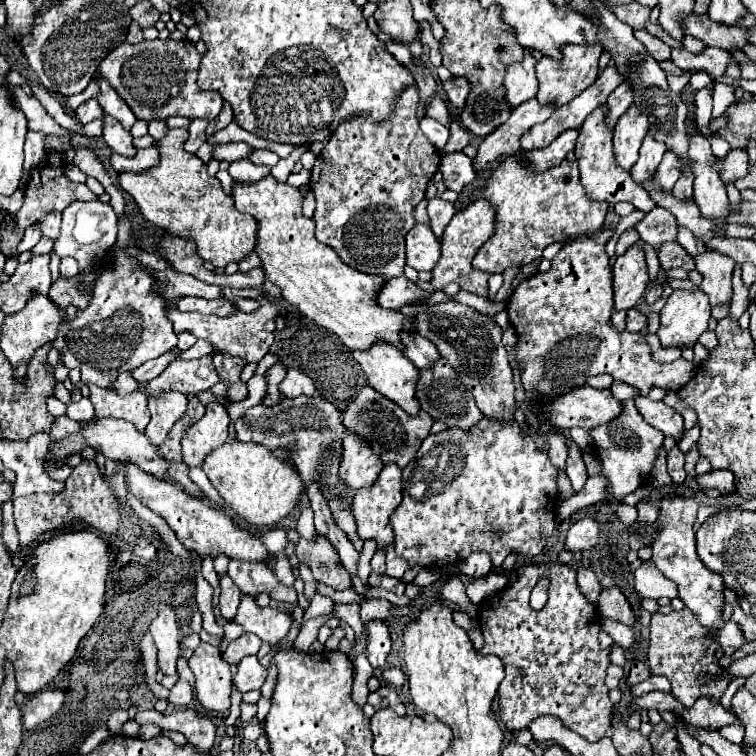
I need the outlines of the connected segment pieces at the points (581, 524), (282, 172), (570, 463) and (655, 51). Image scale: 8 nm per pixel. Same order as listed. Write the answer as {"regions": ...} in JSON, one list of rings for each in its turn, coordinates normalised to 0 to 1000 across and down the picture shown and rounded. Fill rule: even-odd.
{"regions":[[[[770,685],[754,696],[746,725],[751,730],[767,730],[767,728],[783,725],[791,717],[791,704],[794,704],[791,693],[783,685]]],[[[394,196],[394,198],[389,198],[381,209],[376,209],[376,212],[370,212],[362,222],[360,222],[360,233],[365,235],[365,241],[378,241],[381,238],[381,233],[386,230],[386,222],[389,222],[389,217],[397,212],[397,204],[402,201],[402,196]]],[[[749,577],[749,590],[751,590],[751,608],[749,608],[749,627],[757,638],[757,646],[762,651],[770,648],[770,643],[778,635],[778,624],[775,624],[775,614],[770,608],[770,595],[762,590],[762,585],[757,579]]],[[[841,40],[839,45],[854,61],[854,66],[862,71],[862,77],[868,77],[870,82],[878,82],[886,77],[886,61],[881,61],[870,48],[857,45],[854,40]]]]}

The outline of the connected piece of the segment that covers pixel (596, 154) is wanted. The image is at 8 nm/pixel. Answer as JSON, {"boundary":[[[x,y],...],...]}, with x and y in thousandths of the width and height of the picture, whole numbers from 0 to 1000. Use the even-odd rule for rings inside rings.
{"boundary":[[[799,140],[786,146],[772,159],[772,164],[767,169],[767,180],[762,185],[759,204],[762,204],[762,214],[765,214],[765,222],[767,222],[770,246],[772,246],[775,259],[780,265],[804,267],[804,270],[833,267],[849,280],[860,280],[868,272],[868,267],[862,267],[857,254],[849,246],[841,246],[841,241],[836,241],[836,233],[828,225],[820,225],[820,220],[812,217],[815,212],[810,209],[810,172],[804,172],[804,167],[799,167]]]}

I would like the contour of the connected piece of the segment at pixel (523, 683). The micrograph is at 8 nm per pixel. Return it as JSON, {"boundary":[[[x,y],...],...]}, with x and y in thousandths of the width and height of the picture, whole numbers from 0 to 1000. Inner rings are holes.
{"boundary":[[[728,746],[728,749],[690,749],[685,754],[685,770],[669,775],[656,788],[640,794],[632,802],[632,823],[640,839],[640,857],[638,865],[656,865],[669,884],[669,897],[659,910],[661,926],[661,952],[675,968],[688,968],[701,960],[704,952],[712,947],[735,947],[751,966],[759,966],[778,981],[791,981],[810,958],[810,939],[812,929],[804,923],[804,910],[799,905],[802,881],[807,873],[802,870],[804,860],[794,857],[791,839],[794,839],[794,815],[788,802],[767,783],[762,754],[746,746]],[[722,759],[728,765],[725,778],[725,796],[717,807],[704,807],[698,794],[706,778],[706,770]]]}

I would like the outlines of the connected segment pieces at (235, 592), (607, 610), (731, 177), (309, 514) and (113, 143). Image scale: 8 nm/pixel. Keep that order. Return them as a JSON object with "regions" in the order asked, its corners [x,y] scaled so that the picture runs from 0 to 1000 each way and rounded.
{"regions":[[[[302,759],[291,762],[291,812],[299,820],[307,820],[310,817],[312,802],[317,799],[317,788],[320,788],[320,783],[307,770],[307,765]]],[[[802,778],[794,783],[794,799],[791,807],[796,812],[796,817],[810,817],[820,825],[828,825],[833,831],[839,831],[841,825],[841,812],[839,804],[833,802],[833,796],[828,794],[828,788],[823,786],[820,778]]],[[[971,196],[971,198],[963,201],[960,209],[947,212],[947,214],[944,214],[944,222],[950,225],[952,238],[955,238],[958,243],[966,243],[966,241],[971,241],[974,235],[979,235],[979,233],[987,230],[987,225],[989,225],[989,204],[987,204],[987,198]]],[[[410,672],[399,675],[399,680],[394,685],[394,693],[392,693],[392,701],[399,712],[415,714],[415,677]]],[[[138,153],[138,185],[153,204],[161,204],[167,209],[175,209],[180,204],[175,177],[167,175],[161,164],[153,161],[148,153]]]]}

